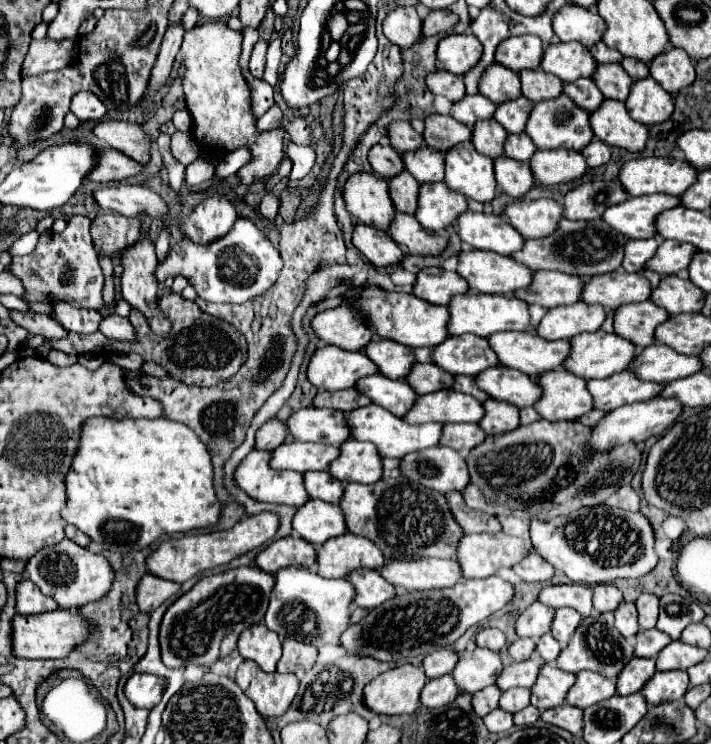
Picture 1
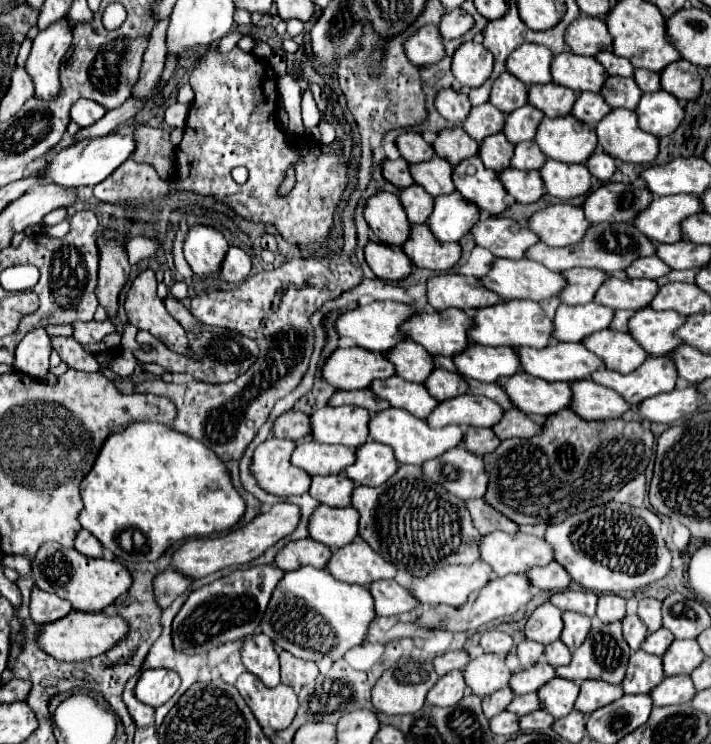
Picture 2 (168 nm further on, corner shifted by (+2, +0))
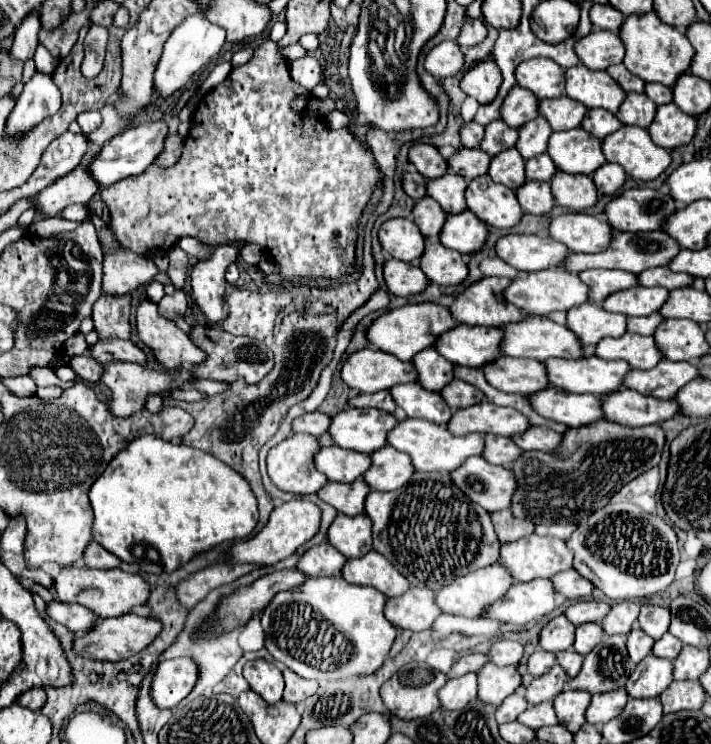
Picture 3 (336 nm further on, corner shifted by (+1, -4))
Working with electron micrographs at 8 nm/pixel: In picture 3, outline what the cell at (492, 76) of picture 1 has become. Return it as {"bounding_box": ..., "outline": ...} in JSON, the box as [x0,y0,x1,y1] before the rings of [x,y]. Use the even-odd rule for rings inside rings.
{"bounding_box":[500,86,538,128],"outline":[[[514,86],[502,102],[500,116],[508,126],[520,128],[526,120],[534,120],[538,116],[538,98],[530,90]]]}

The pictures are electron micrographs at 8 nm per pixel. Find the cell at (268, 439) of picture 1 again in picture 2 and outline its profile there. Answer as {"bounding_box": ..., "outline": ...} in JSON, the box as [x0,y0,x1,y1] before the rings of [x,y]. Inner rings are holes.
{"bounding_box":[273,410,311,440],"outline":[[[289,410],[285,414],[281,414],[275,420],[273,426],[273,436],[275,438],[289,438],[289,440],[303,440],[311,434],[311,426],[309,426],[309,416],[297,410]]]}

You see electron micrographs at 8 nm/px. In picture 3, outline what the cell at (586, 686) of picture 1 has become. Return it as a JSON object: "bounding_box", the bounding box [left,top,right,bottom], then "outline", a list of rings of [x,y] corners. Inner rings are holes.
{"bounding_box":[586,688,628,728],"outline":[[[618,688],[618,690],[612,690],[612,692],[592,694],[590,708],[586,708],[586,722],[600,728],[608,720],[616,718],[622,712],[622,708],[626,706],[626,702],[628,702],[628,694],[626,694],[624,688],[622,690]]]}

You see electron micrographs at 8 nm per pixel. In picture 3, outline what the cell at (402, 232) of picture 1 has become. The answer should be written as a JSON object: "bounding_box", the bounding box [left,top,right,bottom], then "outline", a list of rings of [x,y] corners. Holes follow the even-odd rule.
{"bounding_box":[418,240,468,284],"outline":[[[426,240],[426,252],[418,260],[420,270],[436,284],[460,284],[468,276],[468,266],[460,252],[442,248],[440,242]]]}

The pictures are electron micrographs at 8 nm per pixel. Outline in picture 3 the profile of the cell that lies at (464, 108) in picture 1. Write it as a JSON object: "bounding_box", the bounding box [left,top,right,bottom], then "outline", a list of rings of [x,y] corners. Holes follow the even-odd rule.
{"bounding_box":[480,120,518,156],"outline":[[[492,120],[486,126],[480,150],[484,150],[488,156],[496,156],[498,152],[512,148],[516,144],[516,138],[518,138],[518,130],[510,128],[502,120]]]}

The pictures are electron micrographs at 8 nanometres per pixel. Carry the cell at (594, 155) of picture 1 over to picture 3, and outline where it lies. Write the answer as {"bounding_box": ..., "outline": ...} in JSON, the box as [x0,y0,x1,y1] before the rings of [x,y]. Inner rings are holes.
{"bounding_box":[592,164,626,194],"outline":[[[602,164],[602,168],[598,168],[592,176],[596,188],[600,194],[614,194],[618,188],[622,188],[624,180],[626,180],[626,174],[624,174],[624,168],[620,164]]]}

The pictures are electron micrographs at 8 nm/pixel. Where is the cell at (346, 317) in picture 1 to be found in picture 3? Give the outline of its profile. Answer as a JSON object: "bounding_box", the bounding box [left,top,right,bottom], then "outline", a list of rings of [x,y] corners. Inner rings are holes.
{"bounding_box":[366,302,456,362],"outline":[[[424,302],[424,304],[408,304],[408,306],[394,308],[394,310],[382,314],[382,316],[378,316],[368,326],[366,338],[368,338],[368,344],[370,346],[374,346],[374,348],[378,348],[382,352],[394,354],[396,358],[400,358],[404,362],[410,362],[416,352],[434,346],[436,338],[442,332],[446,332],[446,330],[450,330],[454,326],[456,326],[456,322],[452,320],[448,308],[444,308],[444,306],[430,304],[430,302]]]}

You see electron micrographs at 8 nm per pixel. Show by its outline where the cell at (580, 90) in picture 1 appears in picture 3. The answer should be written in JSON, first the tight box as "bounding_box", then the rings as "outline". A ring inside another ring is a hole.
{"bounding_box":[582,108,622,140],"outline":[[[604,108],[586,110],[586,116],[582,120],[582,128],[600,140],[604,136],[608,136],[610,132],[618,130],[620,126],[622,126],[622,122],[612,112],[606,112]]]}

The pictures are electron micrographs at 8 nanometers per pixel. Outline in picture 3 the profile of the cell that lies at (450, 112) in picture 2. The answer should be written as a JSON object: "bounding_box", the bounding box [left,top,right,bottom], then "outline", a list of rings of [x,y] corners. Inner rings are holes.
{"bounding_box":[460,122,484,148],"outline":[[[464,122],[462,128],[460,128],[460,138],[462,138],[462,144],[466,148],[476,148],[482,140],[482,134],[484,134],[484,126],[478,124],[478,122]]]}

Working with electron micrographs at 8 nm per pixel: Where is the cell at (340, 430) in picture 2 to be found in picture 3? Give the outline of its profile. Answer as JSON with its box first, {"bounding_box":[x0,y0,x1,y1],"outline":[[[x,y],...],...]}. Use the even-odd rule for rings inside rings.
{"bounding_box":[330,408,398,454],"outline":[[[344,408],[330,422],[332,442],[340,448],[370,454],[386,444],[386,432],[394,428],[398,418],[378,408]]]}

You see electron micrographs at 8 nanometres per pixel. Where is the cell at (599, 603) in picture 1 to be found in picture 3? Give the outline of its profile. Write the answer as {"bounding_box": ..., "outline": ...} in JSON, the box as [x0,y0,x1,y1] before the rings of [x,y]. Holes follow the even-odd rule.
{"bounding_box":[600,602,640,634],"outline":[[[614,602],[610,606],[610,612],[600,622],[602,630],[606,634],[628,634],[638,618],[640,606],[636,602]]]}

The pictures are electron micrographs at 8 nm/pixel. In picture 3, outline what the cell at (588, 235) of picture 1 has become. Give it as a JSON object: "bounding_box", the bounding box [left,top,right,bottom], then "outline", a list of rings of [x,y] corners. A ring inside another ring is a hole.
{"bounding_box":[562,230,680,274],"outline":[[[654,230],[654,232],[614,232],[612,240],[610,240],[610,248],[606,248],[606,252],[566,256],[566,264],[562,264],[562,268],[568,270],[568,272],[574,272],[574,274],[580,274],[582,270],[588,270],[588,268],[616,268],[616,270],[640,274],[646,268],[666,266],[678,254],[678,250],[680,250],[680,246],[676,244],[676,240],[672,240],[662,230]]]}

